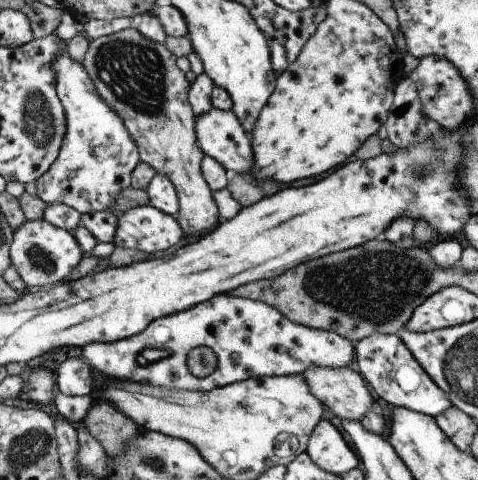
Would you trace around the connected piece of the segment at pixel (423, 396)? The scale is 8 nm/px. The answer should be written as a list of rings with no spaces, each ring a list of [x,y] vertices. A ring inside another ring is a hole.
[[[371,334],[355,343],[355,349],[357,352],[355,367],[382,400],[395,407],[406,407],[433,417],[452,406],[444,391],[428,376],[398,334]]]

